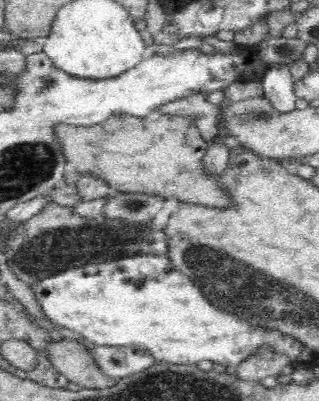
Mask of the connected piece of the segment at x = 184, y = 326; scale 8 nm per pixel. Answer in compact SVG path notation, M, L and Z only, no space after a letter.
M128 256L126 260L66 269L48 276L46 280L32 282L29 286L50 322L70 329L94 345L143 348L151 352L160 363L197 364L200 360L210 360L224 364L224 367L236 366L260 344L272 344L277 352L285 352L291 360L300 354L302 343L292 335L284 335L278 331L258 332L258 328L250 328L250 324L238 320L238 316L230 316L230 312L220 312L218 308L214 308L204 293L200 292L200 288L192 280L188 280L189 276L174 270L170 262L163 256Z

